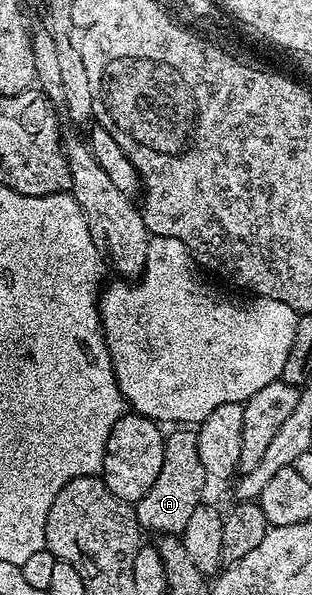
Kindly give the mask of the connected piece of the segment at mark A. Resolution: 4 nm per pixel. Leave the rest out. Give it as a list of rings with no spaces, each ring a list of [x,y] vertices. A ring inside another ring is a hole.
[[[174,428],[165,435],[164,465],[160,467],[160,476],[156,476],[156,484],[144,492],[144,496],[136,504],[138,525],[143,531],[154,530],[155,535],[176,534],[181,536],[184,528],[188,528],[188,520],[198,506],[203,505],[202,493],[206,490],[208,475],[204,464],[200,464],[200,448],[198,435],[190,428]]]

